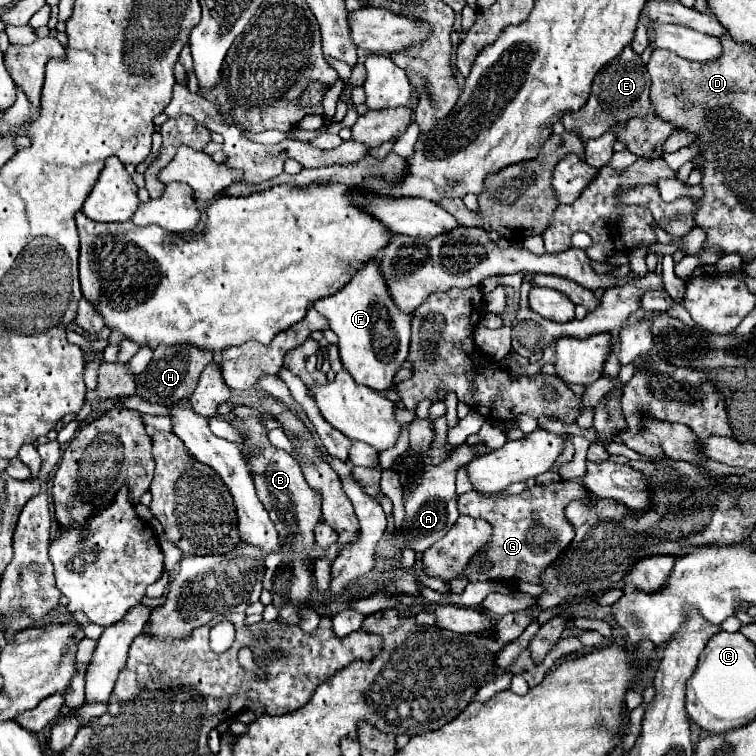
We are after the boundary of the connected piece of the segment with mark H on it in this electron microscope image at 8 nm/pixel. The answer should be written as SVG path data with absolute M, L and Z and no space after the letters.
M156 348L150 364L146 370L136 378L138 388L136 394L146 398L148 402L156 404L176 404L180 400L188 400L188 396L194 392L198 384L198 376L202 374L204 366L208 366L214 360L214 352L202 352L200 348Z

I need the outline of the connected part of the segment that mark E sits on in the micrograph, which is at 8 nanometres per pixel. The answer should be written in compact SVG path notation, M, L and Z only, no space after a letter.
M626 46L620 56L610 60L596 74L588 102L578 112L564 114L562 124L566 126L566 130L580 132L582 140L600 138L618 120L646 116L650 112L650 96L648 94L650 94L650 74L646 72L646 66L644 66L640 54L636 54L630 46Z

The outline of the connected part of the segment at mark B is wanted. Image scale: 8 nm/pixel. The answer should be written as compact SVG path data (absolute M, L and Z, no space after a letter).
M236 406L232 408L232 412L236 414L236 420L232 422L234 428L242 430L248 438L244 442L244 446L248 448L258 448L256 454L248 456L248 464L250 470L254 472L254 484L256 484L256 492L260 502L264 504L264 508L270 512L270 518L282 538L282 550L268 554L264 560L264 588L268 592L272 592L274 604L280 610L280 626L296 626L300 624L298 612L302 608L306 608L306 604L302 600L308 600L310 592L312 592L312 566L306 564L308 558L304 556L304 552L308 552L314 544L314 526L320 522L320 506L322 506L322 496L318 496L318 492L314 492L308 484L306 478L302 476L302 470L298 466L298 462L286 454L280 448L274 448L270 444L270 440L266 438L266 428L260 426L258 422L258 410L248 408L248 406Z

